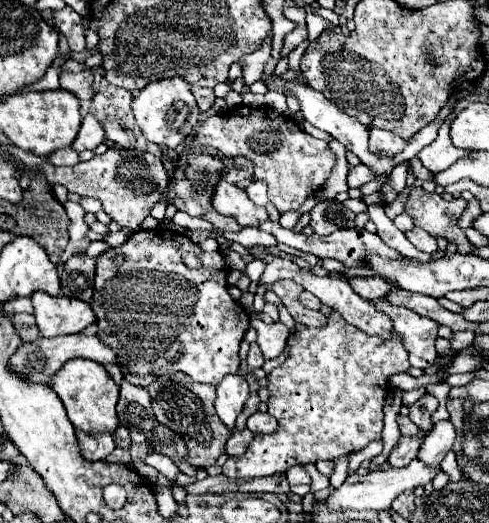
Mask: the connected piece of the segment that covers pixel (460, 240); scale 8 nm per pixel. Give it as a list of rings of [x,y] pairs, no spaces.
[[[413,187],[405,203],[405,211],[413,217],[415,227],[425,229],[433,237],[445,237],[457,245],[457,253],[471,253],[471,243],[463,235],[463,229],[457,227],[457,219],[465,209],[465,199],[445,201],[437,193],[425,193],[423,189]]]

